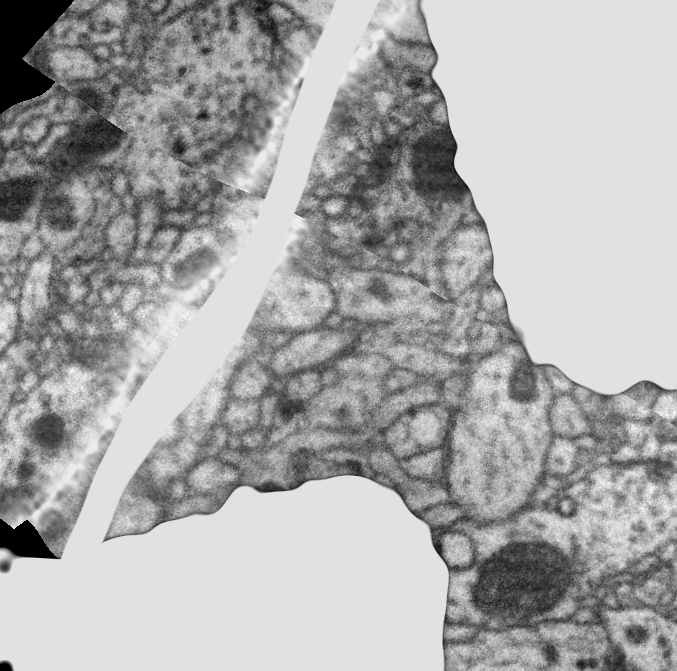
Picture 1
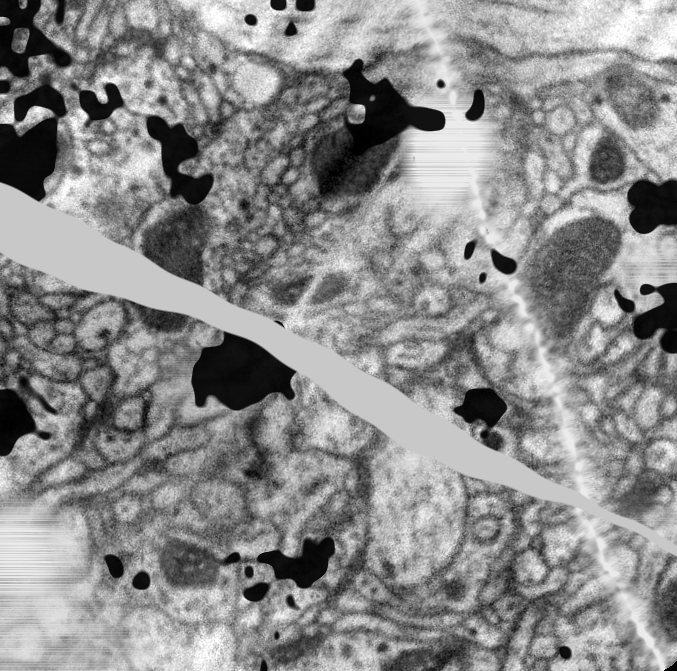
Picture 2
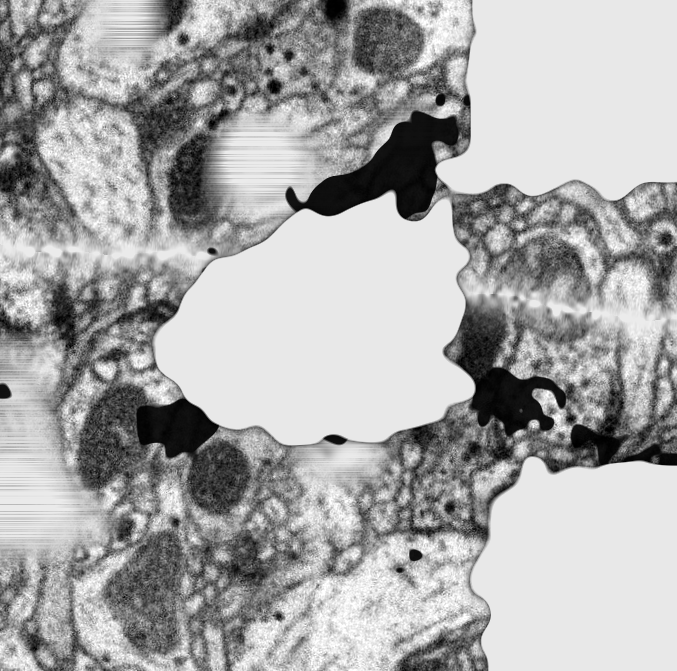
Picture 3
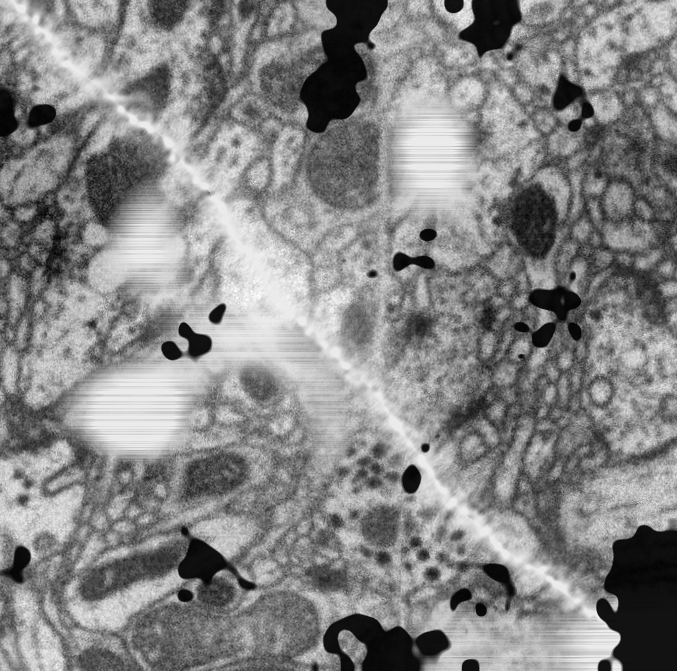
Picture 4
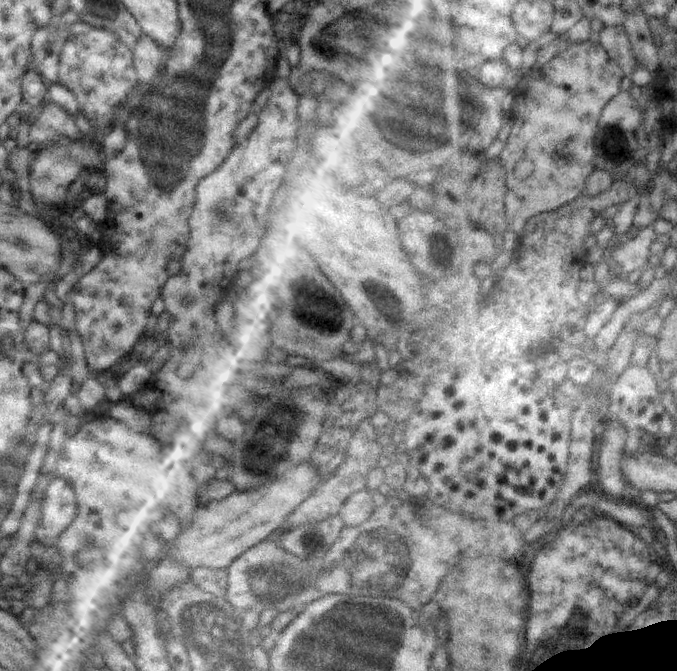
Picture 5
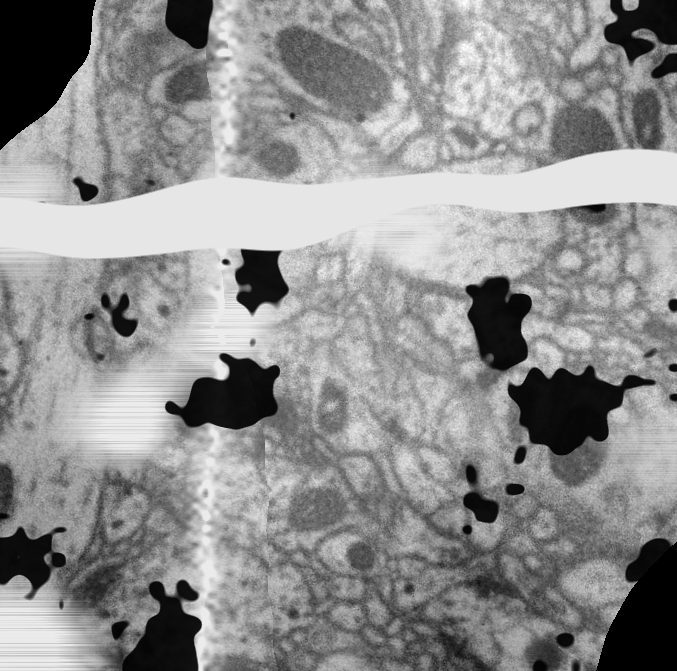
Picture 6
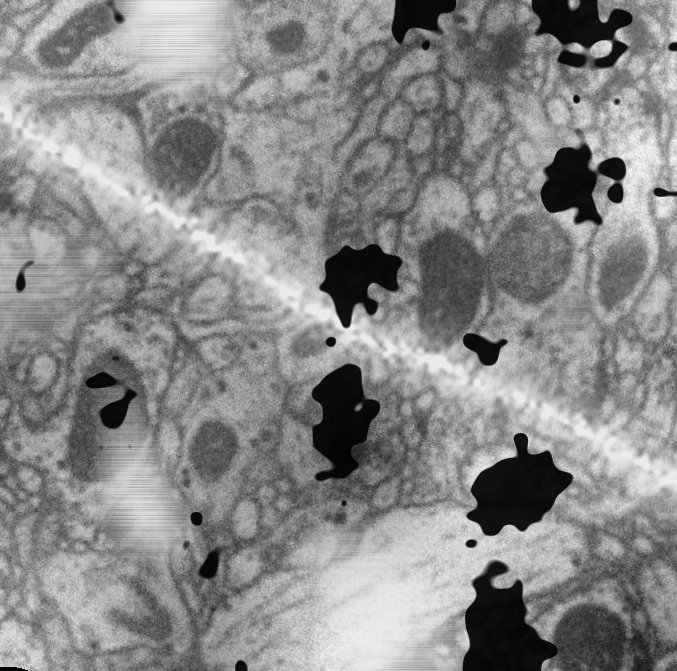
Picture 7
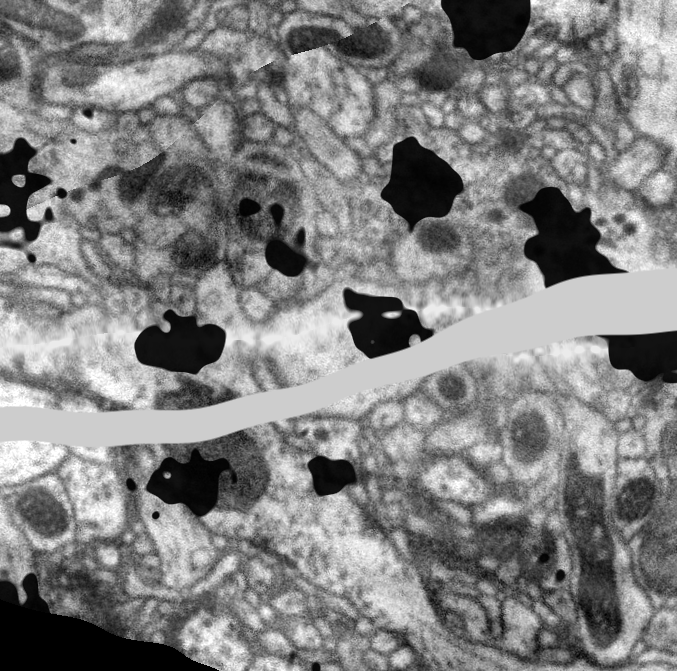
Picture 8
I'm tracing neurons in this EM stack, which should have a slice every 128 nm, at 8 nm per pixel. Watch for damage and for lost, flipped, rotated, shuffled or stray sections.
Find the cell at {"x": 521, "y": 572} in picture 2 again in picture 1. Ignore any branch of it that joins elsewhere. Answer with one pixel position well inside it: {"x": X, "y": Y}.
{"x": 669, "y": 665}

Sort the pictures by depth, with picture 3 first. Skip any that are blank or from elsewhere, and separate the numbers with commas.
3, 7, 2, 6, 1, 8, 4, 5

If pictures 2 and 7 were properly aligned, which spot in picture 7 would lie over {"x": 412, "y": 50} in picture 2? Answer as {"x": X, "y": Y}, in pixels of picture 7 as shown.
{"x": 364, "y": 548}

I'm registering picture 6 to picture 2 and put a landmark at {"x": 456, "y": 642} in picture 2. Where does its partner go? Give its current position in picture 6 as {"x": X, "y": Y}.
{"x": 634, "y": 130}

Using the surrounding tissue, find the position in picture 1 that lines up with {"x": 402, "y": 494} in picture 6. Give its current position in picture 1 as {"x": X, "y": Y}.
{"x": 285, "y": 337}

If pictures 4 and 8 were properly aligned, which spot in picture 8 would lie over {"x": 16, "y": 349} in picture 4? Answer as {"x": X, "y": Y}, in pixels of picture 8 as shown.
{"x": 354, "y": 617}

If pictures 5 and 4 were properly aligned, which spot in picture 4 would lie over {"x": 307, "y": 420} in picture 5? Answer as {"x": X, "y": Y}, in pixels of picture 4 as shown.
{"x": 227, "y": 483}

